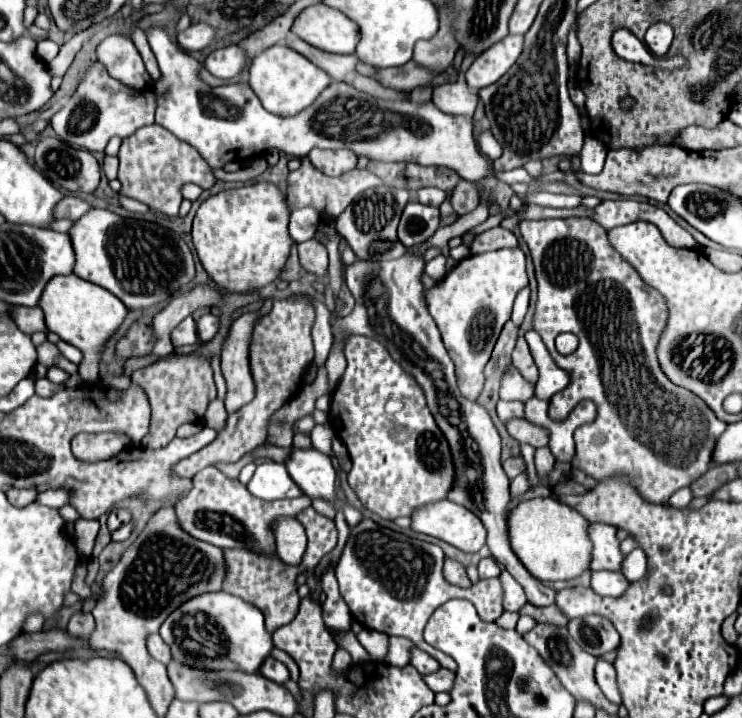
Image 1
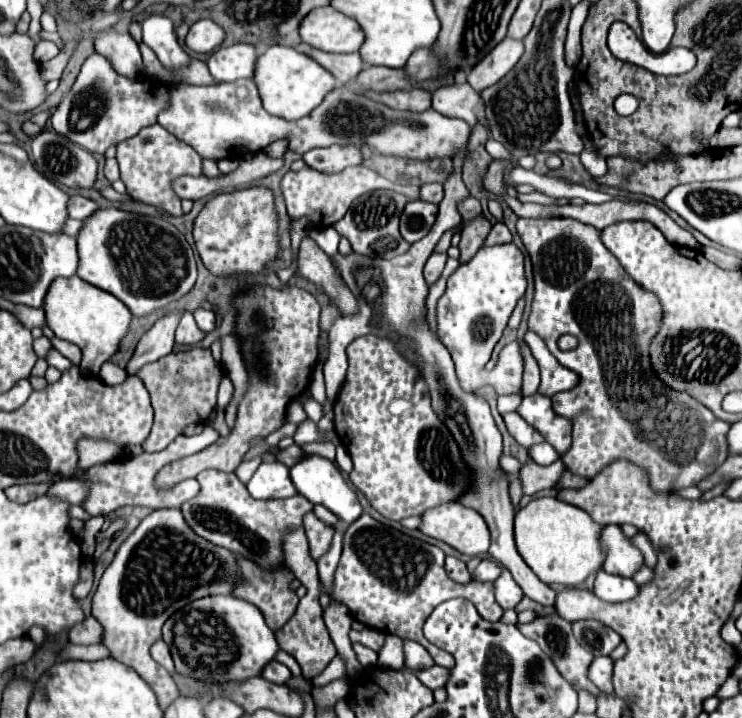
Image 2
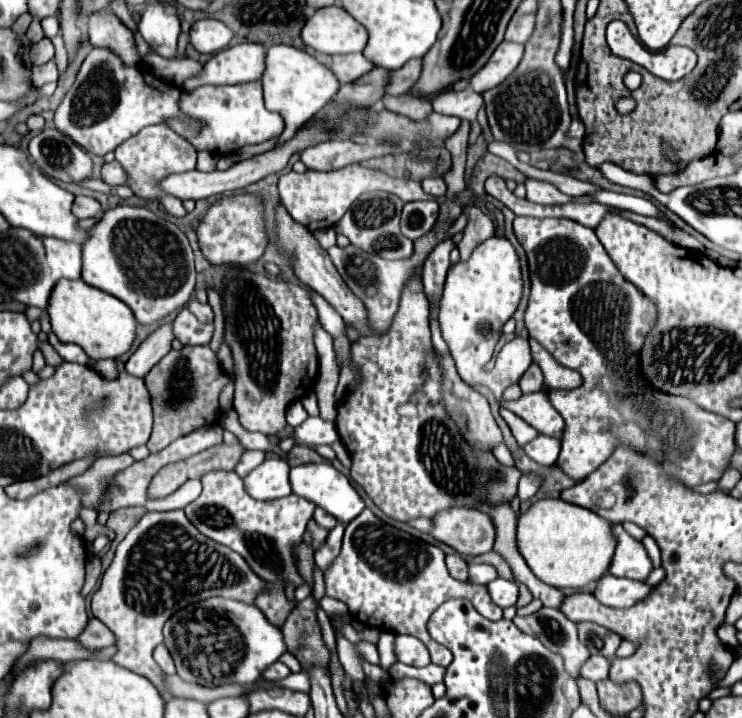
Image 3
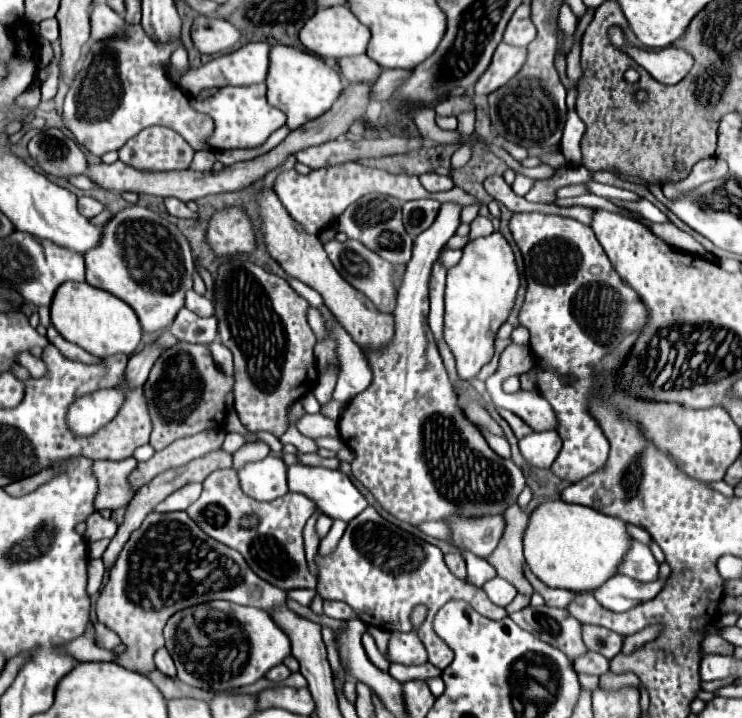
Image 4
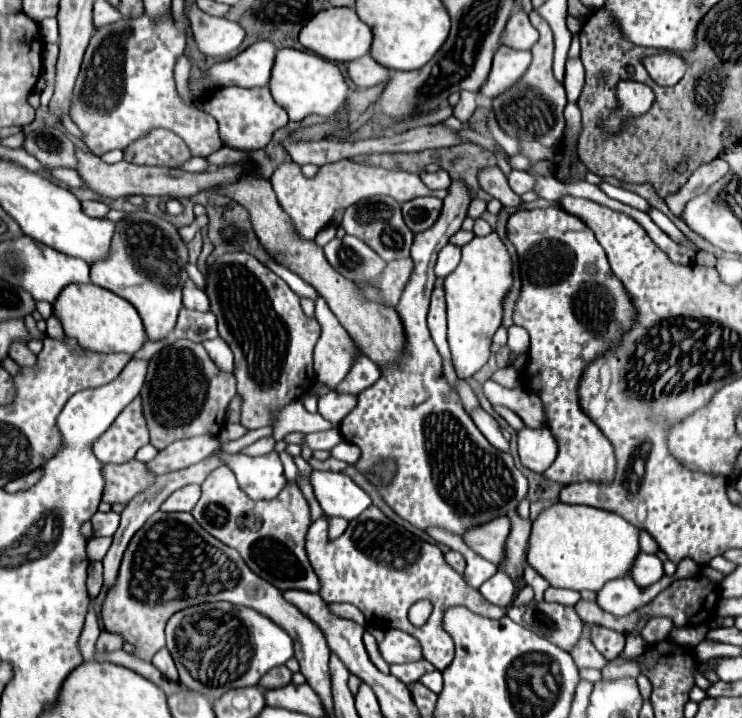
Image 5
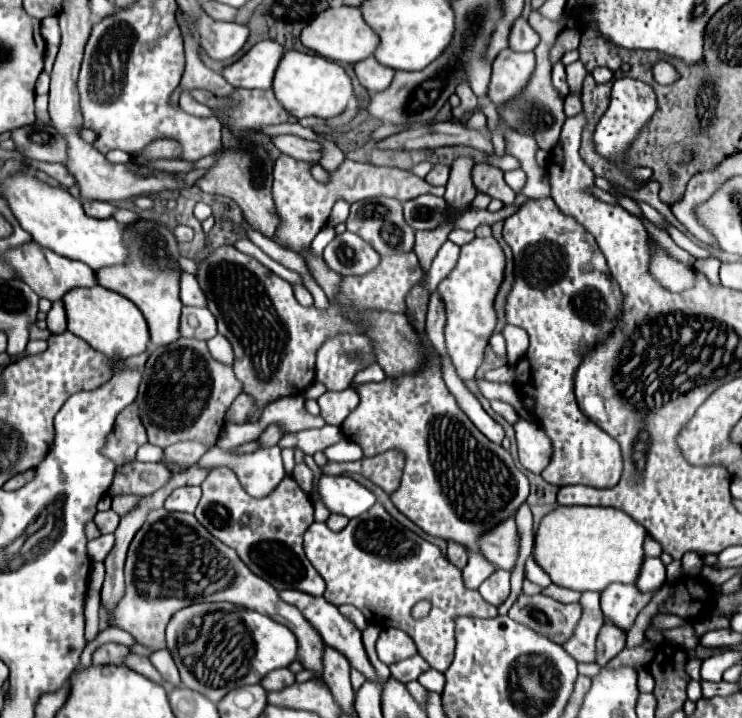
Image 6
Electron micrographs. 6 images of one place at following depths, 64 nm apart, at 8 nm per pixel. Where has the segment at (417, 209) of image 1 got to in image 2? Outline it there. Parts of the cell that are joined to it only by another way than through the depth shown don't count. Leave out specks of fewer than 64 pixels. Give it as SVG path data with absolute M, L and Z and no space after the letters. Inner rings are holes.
M410 200L400 216L400 234L404 236L404 240L410 244L422 240L436 222L436 212L438 212L436 204Z

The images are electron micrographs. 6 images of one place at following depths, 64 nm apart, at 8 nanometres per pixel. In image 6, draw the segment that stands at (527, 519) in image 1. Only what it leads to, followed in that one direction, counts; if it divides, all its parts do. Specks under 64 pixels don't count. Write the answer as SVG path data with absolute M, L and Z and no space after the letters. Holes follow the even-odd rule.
M556 506L538 524L538 530L534 534L532 556L556 586L572 588L578 592L584 592L584 590L602 592L612 582L622 582L622 584L636 582L642 560L644 560L644 550L642 550L644 538L646 538L646 530L622 510L594 508L594 506Z

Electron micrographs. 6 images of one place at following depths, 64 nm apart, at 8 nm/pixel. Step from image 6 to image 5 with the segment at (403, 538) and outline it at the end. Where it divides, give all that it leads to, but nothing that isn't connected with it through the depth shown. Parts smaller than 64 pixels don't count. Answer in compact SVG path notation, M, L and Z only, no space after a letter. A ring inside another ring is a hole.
M370 506L358 518L354 518L348 524L346 532L334 542L328 540L328 518L316 520L310 526L308 534L306 534L306 552L308 552L310 564L312 564L318 580L320 580L320 592L318 594L322 596L324 602L328 602L328 604L332 604L332 602L354 604L356 608L360 608L360 612L364 612L364 618L366 618L368 626L380 628L384 632L390 630L390 628L398 628L398 630L404 630L404 632L408 632L408 634L412 634L412 636L416 636L420 640L422 650L424 650L424 660L428 660L436 668L436 672L430 672L430 674L422 676L420 682L424 686L428 686L432 692L436 692L436 694L440 694L440 690L442 690L442 674L440 672L454 660L452 638L442 630L444 610L448 610L450 606L466 606L468 610L472 610L476 614L482 614L486 618L502 618L502 616L506 616L504 608L490 604L476 588L468 586L464 582L464 578L446 564L444 554L440 552L440 548L436 544L428 544L422 538L418 538L418 536L410 534L408 530L400 528L398 524L388 520L376 506ZM418 600L430 600L432 606L434 606L428 622L422 628L414 628L410 624L410 620L408 620L408 610Z

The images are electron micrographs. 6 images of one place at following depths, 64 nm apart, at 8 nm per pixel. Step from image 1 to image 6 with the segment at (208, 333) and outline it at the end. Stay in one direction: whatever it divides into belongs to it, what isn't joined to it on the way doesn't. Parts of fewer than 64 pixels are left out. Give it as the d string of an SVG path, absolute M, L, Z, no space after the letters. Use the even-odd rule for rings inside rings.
M184 272L182 278L180 278L180 298L182 298L184 306L196 306L196 308L206 306L202 288L198 286L196 278L192 274L188 274L188 272Z

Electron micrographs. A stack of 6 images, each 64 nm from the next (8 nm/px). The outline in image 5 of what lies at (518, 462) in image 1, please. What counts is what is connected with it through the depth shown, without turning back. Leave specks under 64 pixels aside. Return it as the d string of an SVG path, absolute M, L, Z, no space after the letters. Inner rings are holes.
M482 408L480 410L476 410L474 414L472 414L472 420L474 420L474 424L478 426L478 430L486 436L486 440L494 446L494 448L498 448L500 452L508 452L508 440L502 436L502 432L500 432L500 428L498 428L498 422L492 418L492 416L488 416Z

